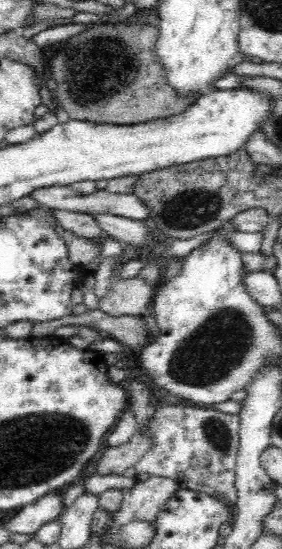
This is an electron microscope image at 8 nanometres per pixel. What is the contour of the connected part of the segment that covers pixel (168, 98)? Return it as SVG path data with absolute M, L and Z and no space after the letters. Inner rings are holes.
M146 22L129 26L101 23L89 25L82 34L59 44L47 59L47 70L52 71L52 78L57 83L58 102L70 119L130 126L165 119L187 111L200 95L196 94L191 101L186 101L179 98L174 89L168 86L155 49L158 37L159 29Z

